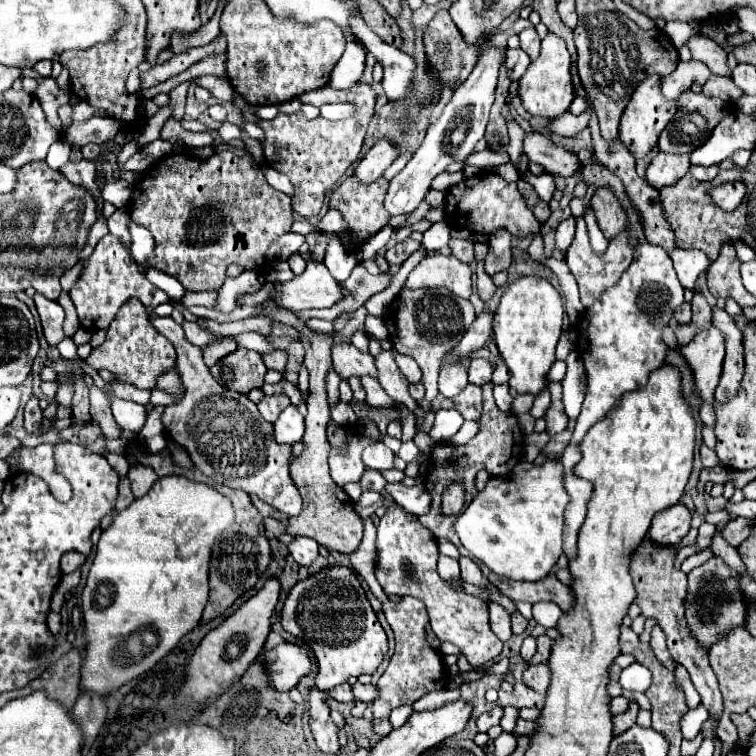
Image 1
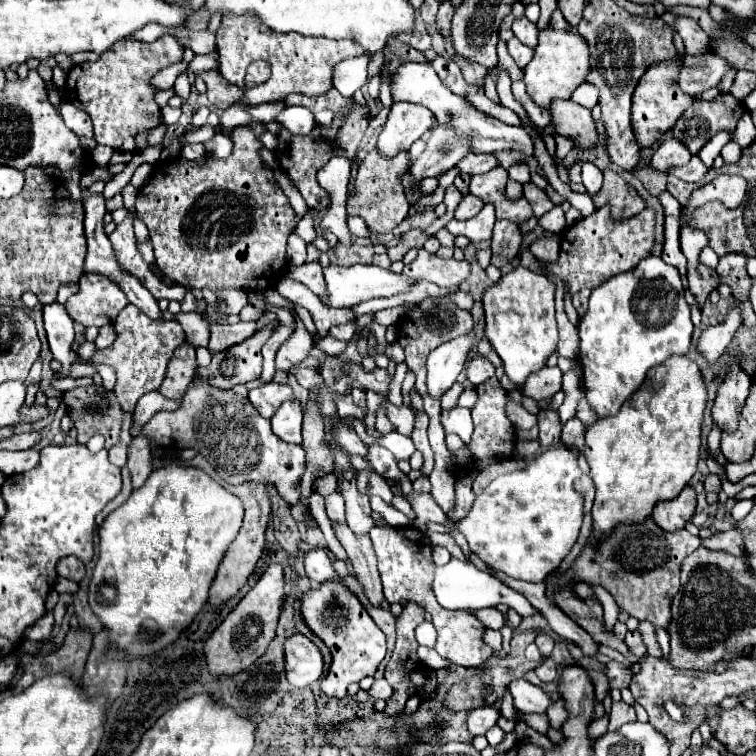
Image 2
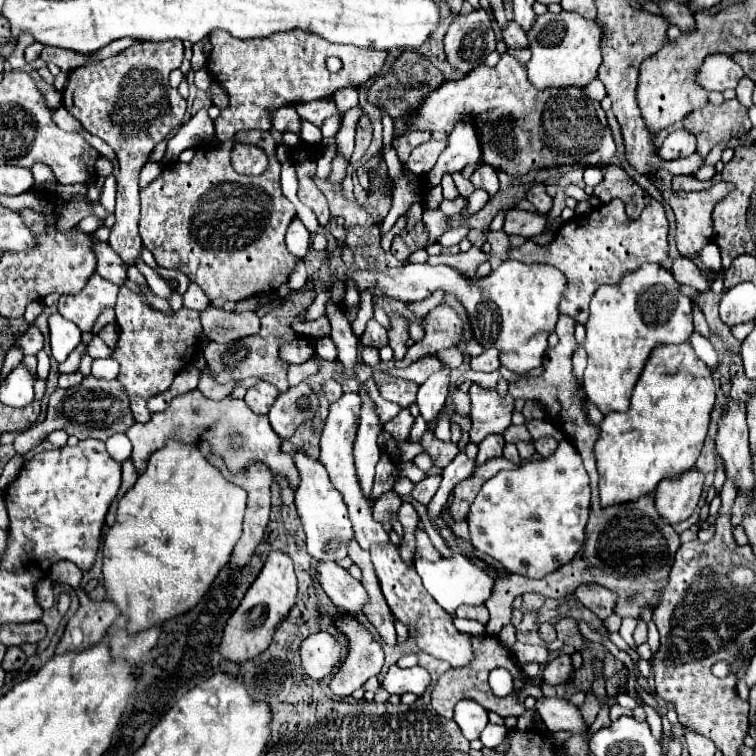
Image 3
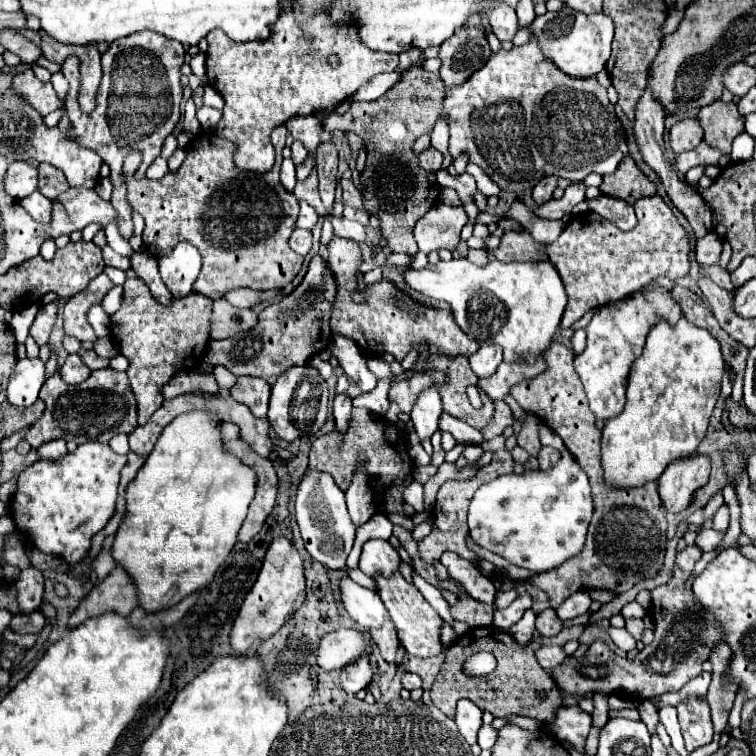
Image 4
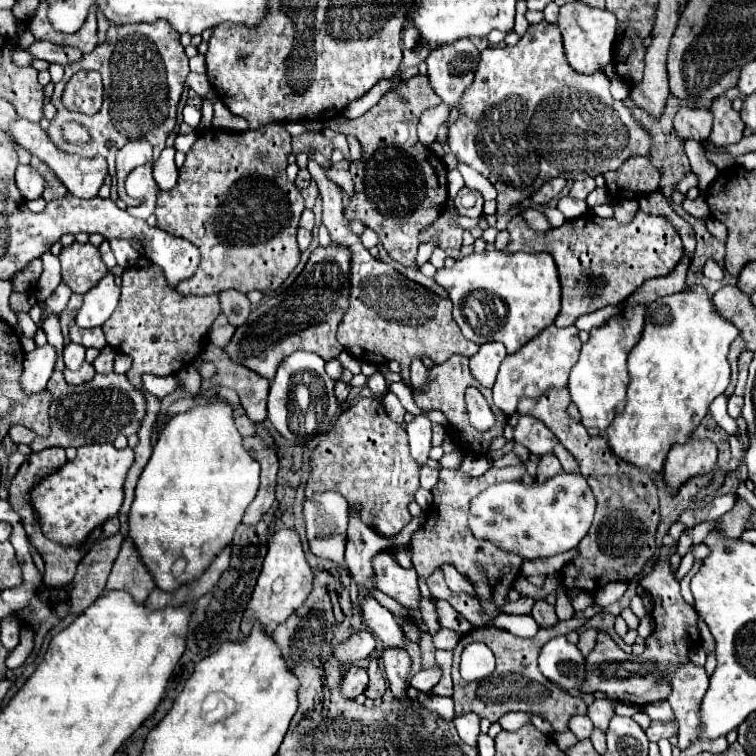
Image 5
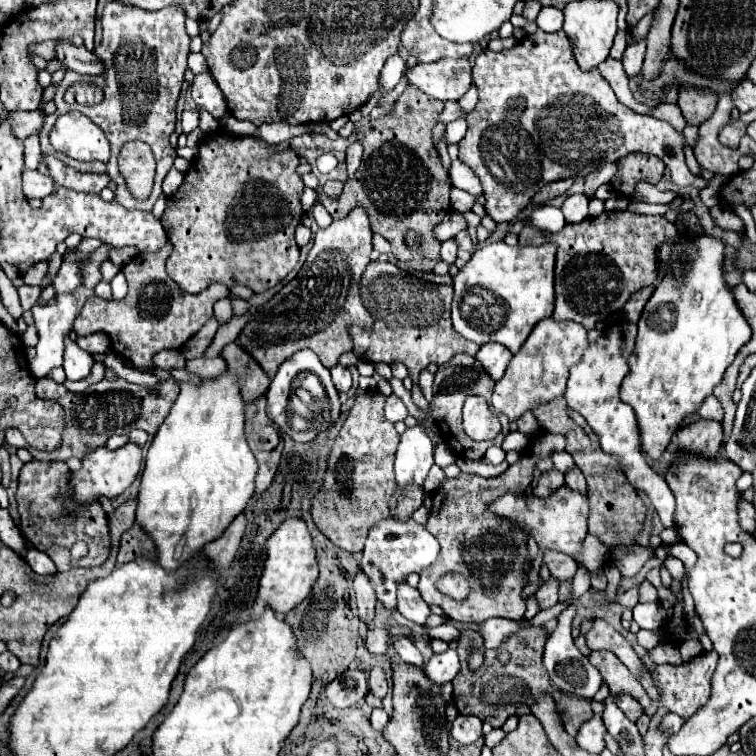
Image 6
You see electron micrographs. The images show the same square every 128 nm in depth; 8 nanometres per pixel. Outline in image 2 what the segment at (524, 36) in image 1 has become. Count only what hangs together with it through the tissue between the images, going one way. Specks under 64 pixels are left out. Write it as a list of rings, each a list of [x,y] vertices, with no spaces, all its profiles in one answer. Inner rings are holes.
[[[524,15],[514,21],[512,30],[514,30],[514,35],[517,38],[520,38],[520,42],[522,42],[522,44],[526,44],[528,48],[536,48],[539,35],[539,30],[536,23],[531,22]]]

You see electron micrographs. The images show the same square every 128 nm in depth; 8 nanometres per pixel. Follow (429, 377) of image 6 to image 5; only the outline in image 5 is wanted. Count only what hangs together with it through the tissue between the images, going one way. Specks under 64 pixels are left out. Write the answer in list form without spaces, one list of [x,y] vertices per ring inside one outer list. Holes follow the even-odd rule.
[[[414,360],[412,364],[410,364],[410,380],[412,380],[412,384],[416,384],[418,388],[422,388],[424,386],[424,378],[428,376],[428,370],[426,370],[426,366],[422,364],[422,360]]]

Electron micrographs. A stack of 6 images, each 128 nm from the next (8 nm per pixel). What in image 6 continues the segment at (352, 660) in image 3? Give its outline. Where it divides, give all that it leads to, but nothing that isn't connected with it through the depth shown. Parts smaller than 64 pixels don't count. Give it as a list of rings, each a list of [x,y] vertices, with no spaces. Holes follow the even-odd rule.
[[[348,668],[326,686],[326,696],[336,708],[354,706],[366,694],[368,694],[368,682],[364,672],[360,672],[358,668]]]

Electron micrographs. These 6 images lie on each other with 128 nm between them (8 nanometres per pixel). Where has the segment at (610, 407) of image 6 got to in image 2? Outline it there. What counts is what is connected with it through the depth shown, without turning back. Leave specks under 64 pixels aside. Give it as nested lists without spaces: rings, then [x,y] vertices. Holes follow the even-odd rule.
[[[648,256],[624,274],[600,284],[590,296],[590,308],[578,322],[584,392],[596,416],[614,416],[640,388],[646,372],[670,356],[686,354],[692,338],[690,308],[684,300],[680,274],[658,256]]]

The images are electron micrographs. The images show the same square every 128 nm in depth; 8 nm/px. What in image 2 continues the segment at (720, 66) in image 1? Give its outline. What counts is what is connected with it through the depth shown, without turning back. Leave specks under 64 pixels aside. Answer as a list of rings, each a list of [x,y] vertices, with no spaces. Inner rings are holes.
[[[678,18],[674,22],[680,38],[684,40],[684,46],[686,46],[686,54],[692,54],[692,56],[704,56],[708,52],[712,52],[710,48],[710,36],[696,24],[696,20],[692,18]]]

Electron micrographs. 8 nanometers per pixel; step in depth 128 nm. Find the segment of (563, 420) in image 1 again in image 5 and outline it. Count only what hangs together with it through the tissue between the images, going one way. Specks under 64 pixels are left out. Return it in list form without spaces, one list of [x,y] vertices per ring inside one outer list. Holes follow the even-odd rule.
[[[544,454],[544,456],[540,456],[540,460],[538,460],[538,476],[536,476],[536,480],[542,482],[542,480],[554,476],[560,468],[562,468],[562,466],[560,466],[560,462],[558,462],[558,458],[556,458],[554,454]]]

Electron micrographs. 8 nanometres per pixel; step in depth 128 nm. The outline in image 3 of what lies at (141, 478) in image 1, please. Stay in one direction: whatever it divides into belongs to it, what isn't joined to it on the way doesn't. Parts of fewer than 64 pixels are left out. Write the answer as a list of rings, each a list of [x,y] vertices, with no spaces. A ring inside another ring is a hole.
[[[192,390],[184,396],[174,398],[166,410],[156,412],[148,422],[144,422],[144,424],[134,422],[128,428],[126,436],[130,438],[130,442],[134,446],[130,460],[138,474],[144,474],[148,458],[156,450],[164,448],[168,440],[180,440],[184,444],[194,444],[194,442],[206,440],[212,446],[210,448],[212,454],[224,458],[226,468],[232,474],[244,472],[244,468],[252,462],[262,462],[274,474],[282,474],[288,480],[292,490],[296,490],[296,484],[300,484],[300,476],[296,476],[296,464],[292,462],[292,454],[286,454],[280,450],[282,438],[270,428],[268,416],[254,414],[244,400],[224,398],[220,402],[214,402],[214,400],[206,398],[200,390]],[[212,426],[214,426],[214,438],[198,438],[198,436],[204,436]]]

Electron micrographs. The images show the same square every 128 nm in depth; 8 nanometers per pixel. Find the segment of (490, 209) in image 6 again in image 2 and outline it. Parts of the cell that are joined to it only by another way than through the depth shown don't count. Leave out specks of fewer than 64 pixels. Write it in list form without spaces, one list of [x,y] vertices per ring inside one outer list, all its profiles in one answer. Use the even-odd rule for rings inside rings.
[[[554,100],[552,102],[552,124],[558,134],[570,134],[576,138],[576,146],[590,148],[596,144],[594,120],[588,108],[578,106],[572,100]],[[396,102],[390,108],[388,120],[378,136],[376,150],[380,156],[396,156],[398,152],[408,152],[410,146],[434,124],[434,116],[428,108],[420,104]]]

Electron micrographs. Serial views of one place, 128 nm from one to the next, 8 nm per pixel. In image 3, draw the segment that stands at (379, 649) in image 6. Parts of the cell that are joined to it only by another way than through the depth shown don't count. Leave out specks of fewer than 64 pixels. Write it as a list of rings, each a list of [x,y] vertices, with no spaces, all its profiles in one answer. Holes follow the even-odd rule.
[[[316,632],[300,642],[300,666],[312,680],[322,680],[340,664],[340,644],[326,632]]]

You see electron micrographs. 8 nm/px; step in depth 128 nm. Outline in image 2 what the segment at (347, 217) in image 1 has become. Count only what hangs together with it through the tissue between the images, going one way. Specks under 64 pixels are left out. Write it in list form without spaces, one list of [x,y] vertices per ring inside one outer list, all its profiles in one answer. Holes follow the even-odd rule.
[[[372,150],[360,162],[360,168],[354,180],[354,190],[352,194],[348,194],[348,200],[346,200],[348,214],[360,216],[366,222],[366,226],[376,234],[392,232],[406,218],[410,208],[406,194],[402,192],[402,182],[400,182],[404,172],[408,172],[408,164],[410,164],[408,152],[400,152],[394,158],[384,158],[376,150]]]

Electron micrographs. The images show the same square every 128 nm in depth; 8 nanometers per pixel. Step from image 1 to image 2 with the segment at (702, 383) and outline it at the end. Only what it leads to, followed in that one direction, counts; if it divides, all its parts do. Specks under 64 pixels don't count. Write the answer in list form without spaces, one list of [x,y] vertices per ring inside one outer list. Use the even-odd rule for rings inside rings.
[[[736,302],[734,308],[730,308],[726,322],[724,324],[716,324],[716,326],[708,326],[700,338],[698,338],[698,352],[706,358],[708,364],[714,364],[724,350],[728,348],[734,332],[742,326],[742,316],[740,316],[740,302]],[[714,422],[712,430],[710,430],[710,434],[708,434],[708,446],[710,446],[710,450],[712,450],[712,456],[726,464],[728,460],[726,460],[726,458],[722,456],[722,452],[720,452],[720,434],[722,434],[722,430],[720,430],[720,426]]]

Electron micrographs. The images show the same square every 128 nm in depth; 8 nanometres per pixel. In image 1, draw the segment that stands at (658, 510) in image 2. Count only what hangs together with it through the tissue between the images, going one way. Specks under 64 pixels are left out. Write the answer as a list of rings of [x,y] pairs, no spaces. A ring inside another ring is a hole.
[[[676,504],[660,512],[648,530],[648,538],[656,544],[678,544],[690,530],[690,510],[684,504]]]

